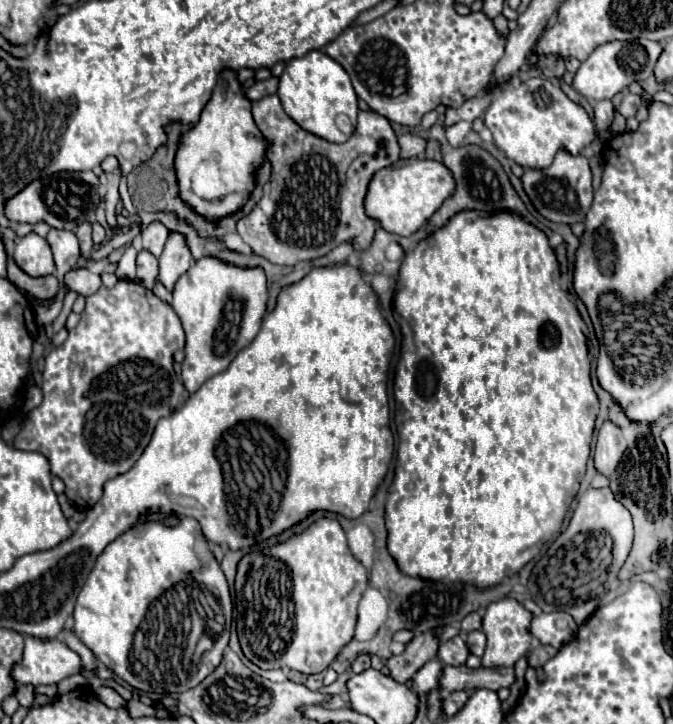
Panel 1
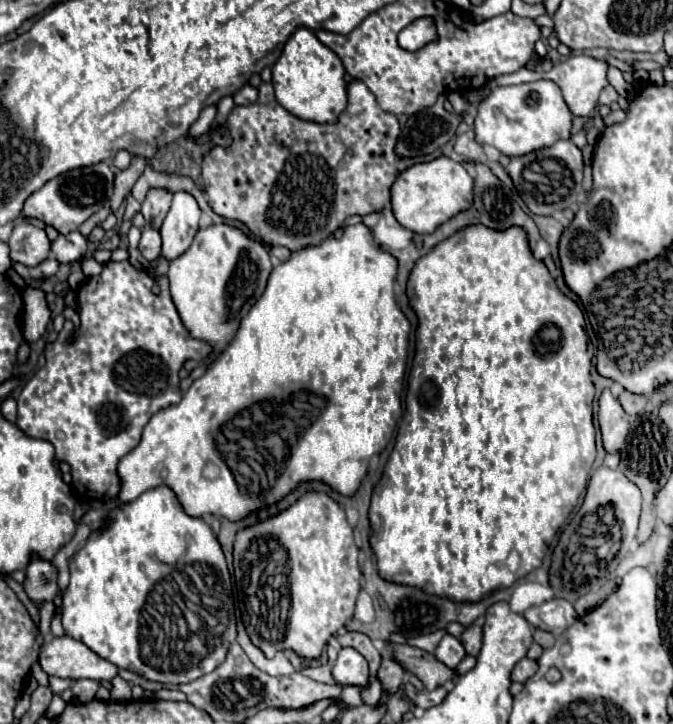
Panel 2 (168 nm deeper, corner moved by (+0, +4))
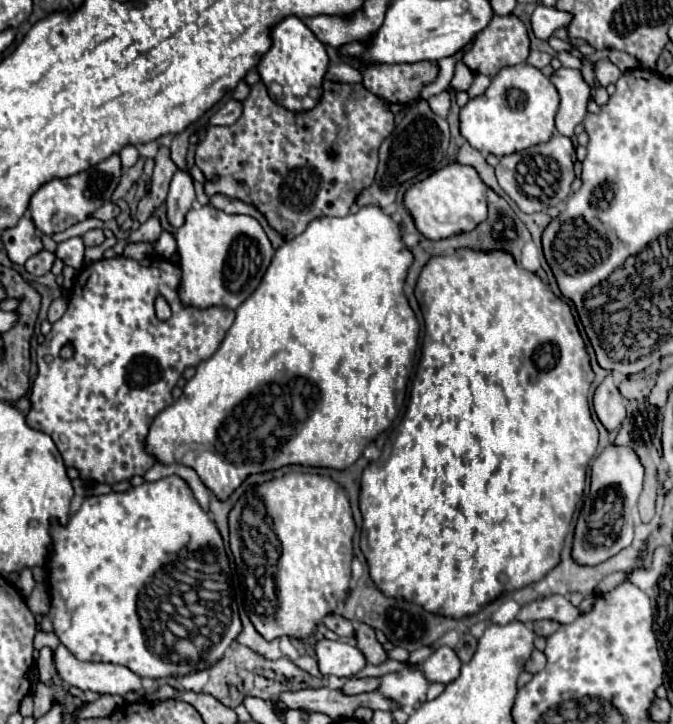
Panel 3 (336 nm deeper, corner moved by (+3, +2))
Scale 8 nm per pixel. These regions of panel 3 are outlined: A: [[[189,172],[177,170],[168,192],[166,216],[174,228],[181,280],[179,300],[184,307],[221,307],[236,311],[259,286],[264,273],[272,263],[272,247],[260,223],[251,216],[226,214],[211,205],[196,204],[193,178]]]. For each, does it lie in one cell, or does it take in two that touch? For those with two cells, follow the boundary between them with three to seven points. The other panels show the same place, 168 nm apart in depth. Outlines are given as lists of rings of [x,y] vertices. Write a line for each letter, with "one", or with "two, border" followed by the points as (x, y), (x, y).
A: two, border (195, 203), (185, 214), (183, 224), (175, 230)

